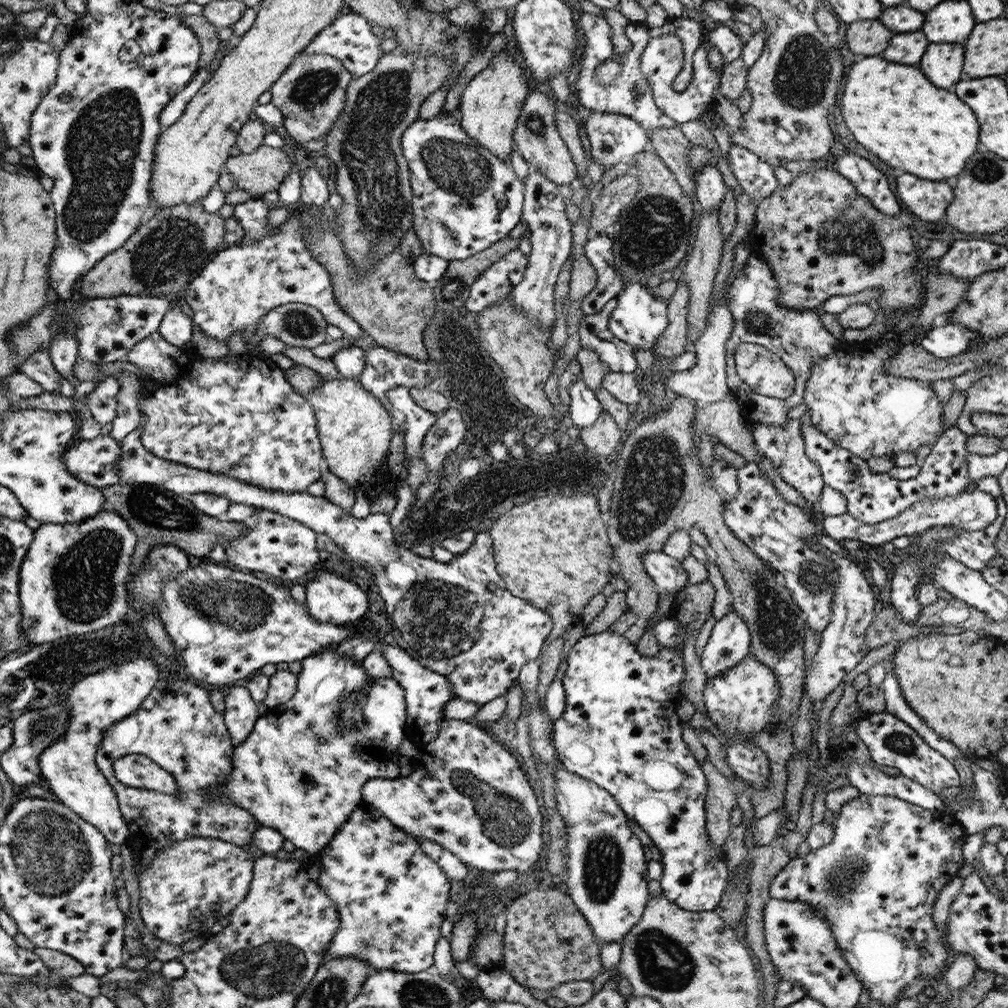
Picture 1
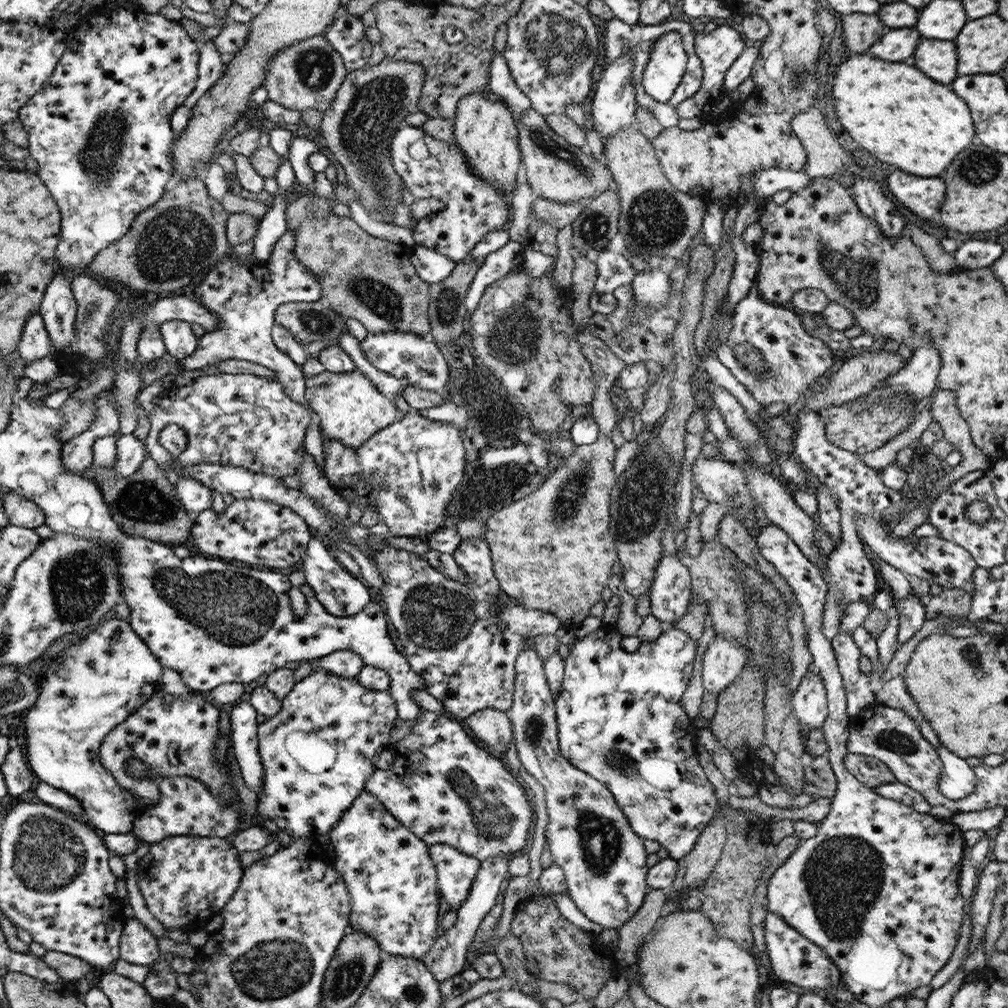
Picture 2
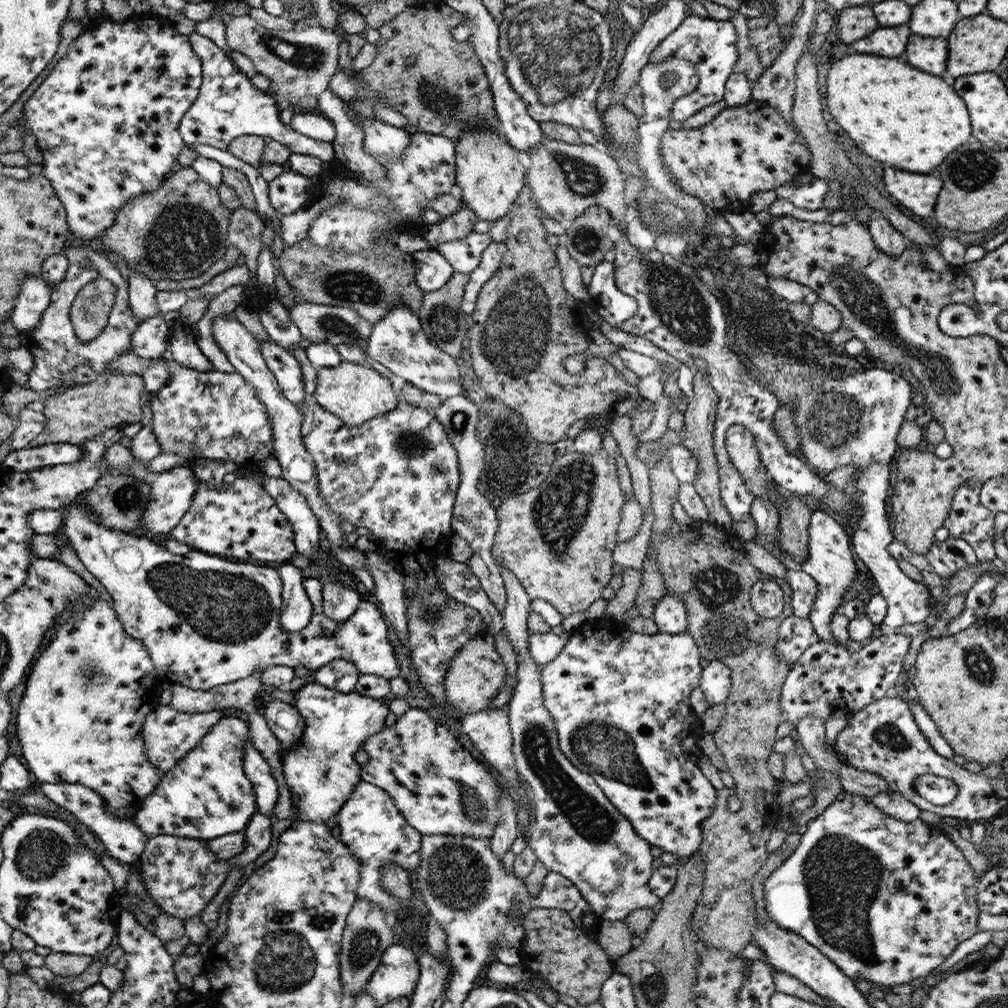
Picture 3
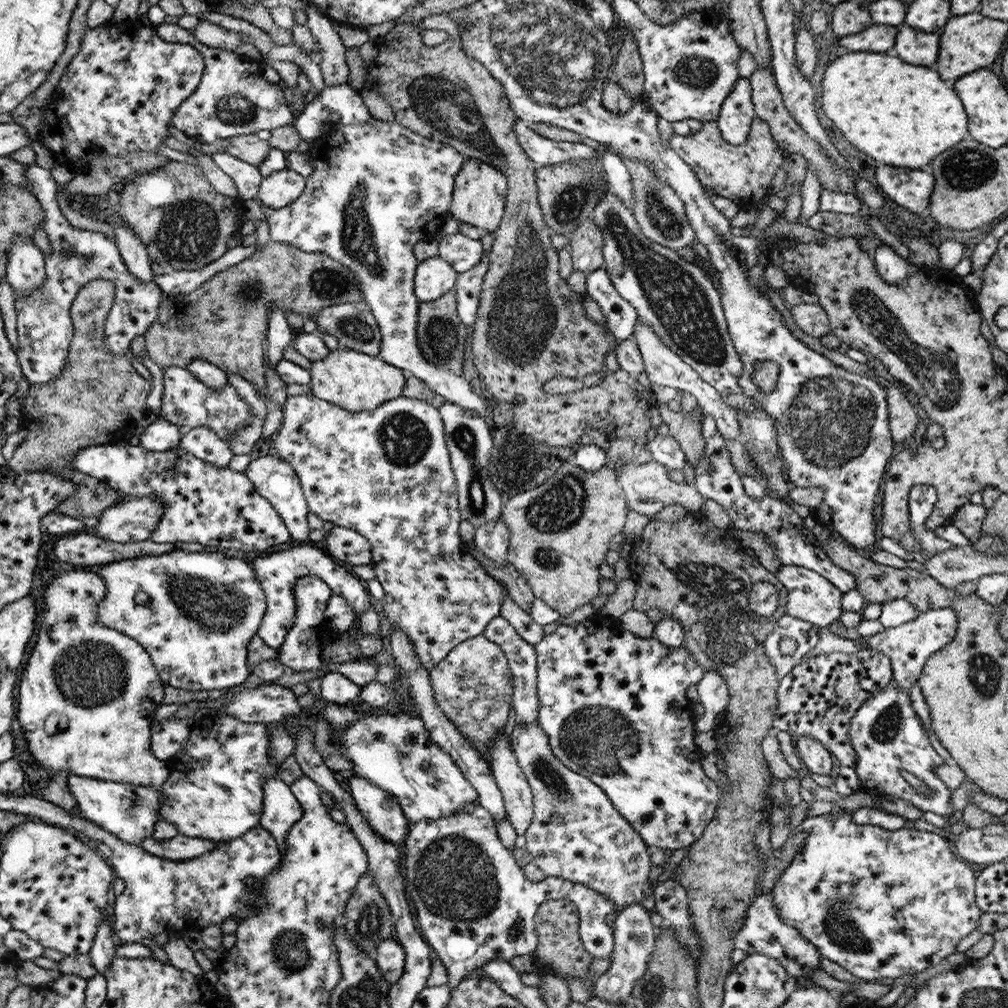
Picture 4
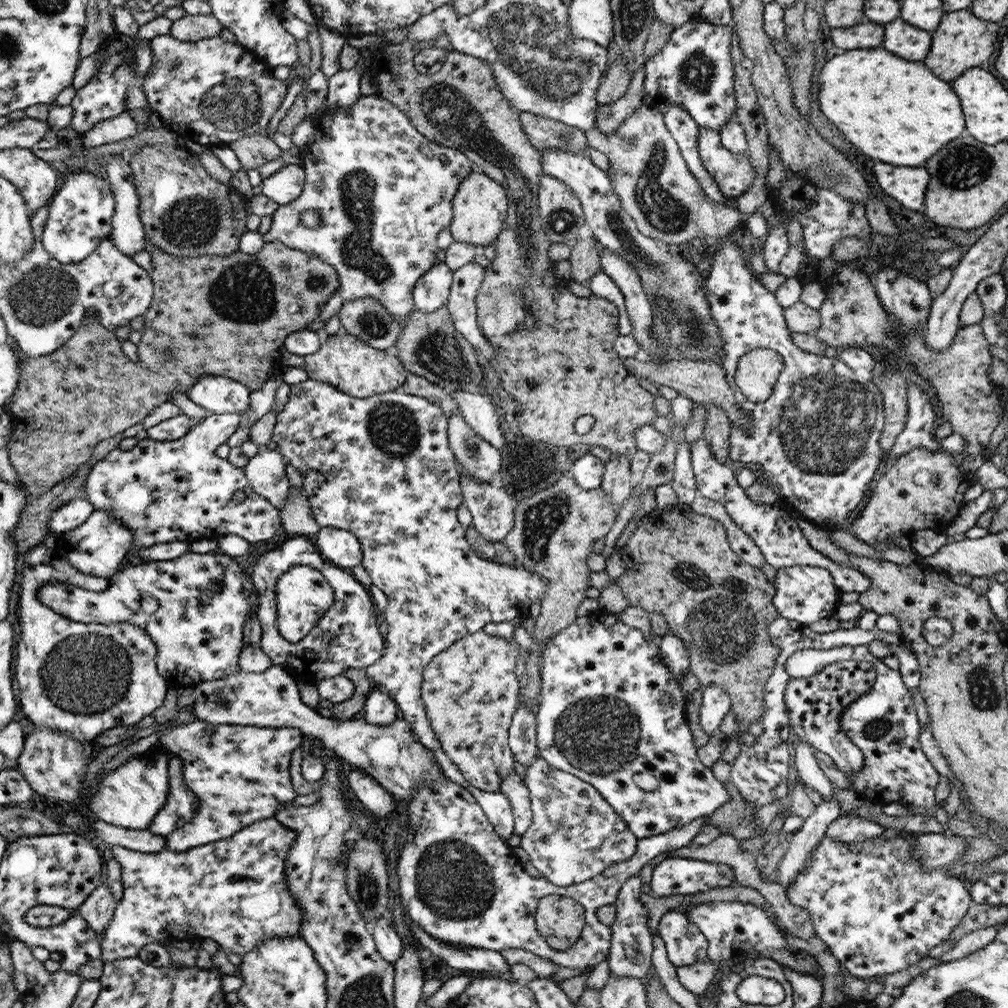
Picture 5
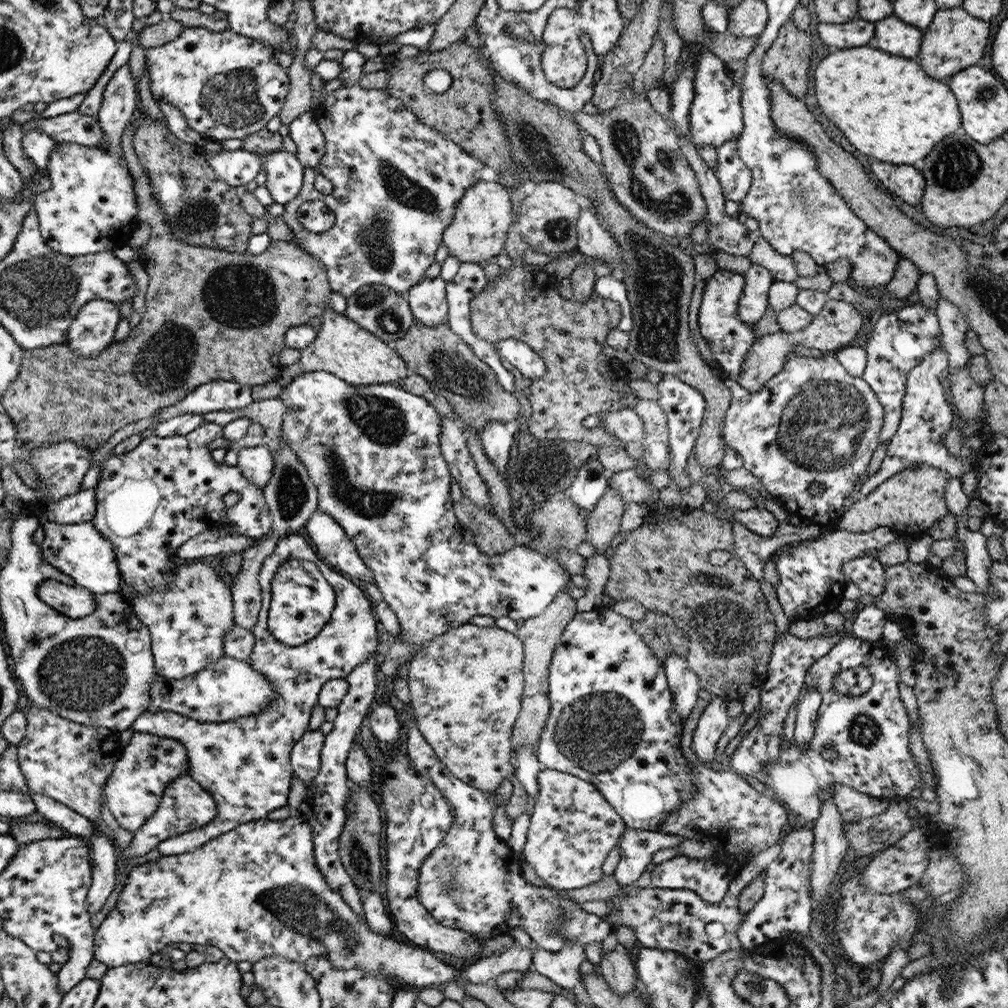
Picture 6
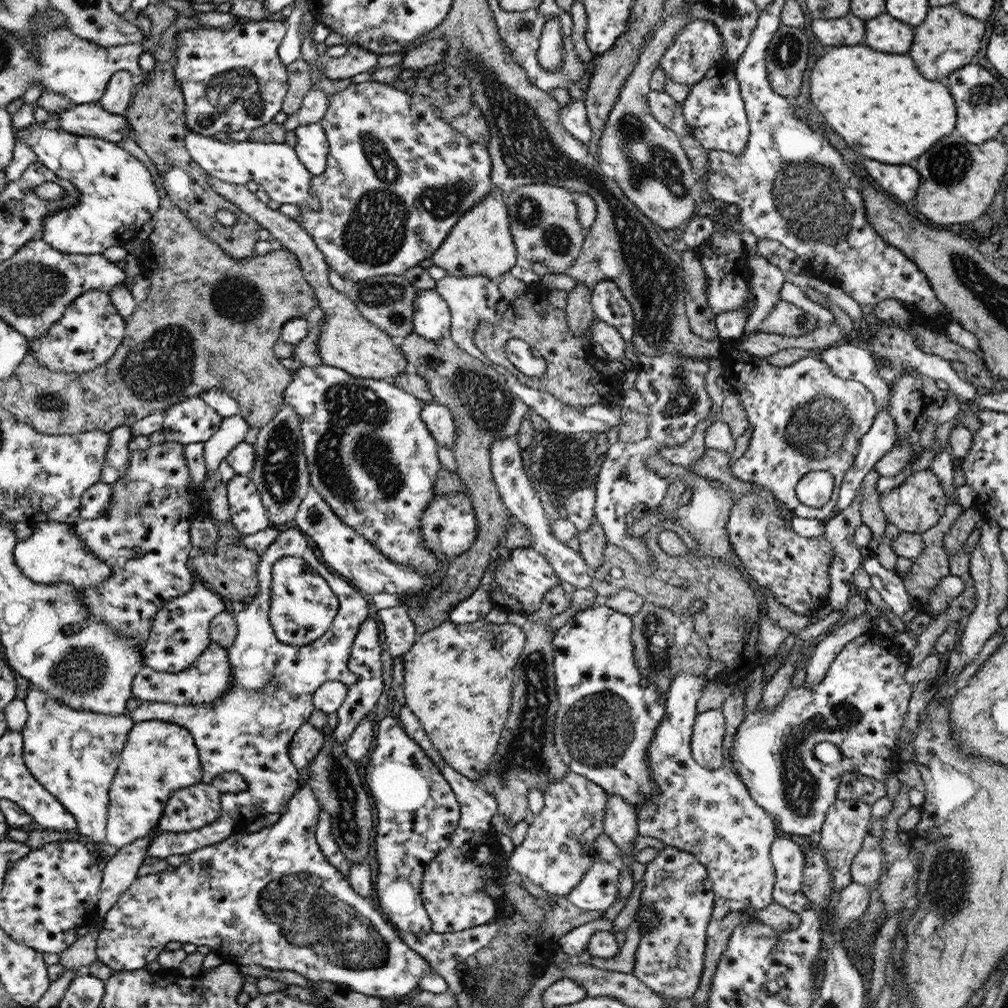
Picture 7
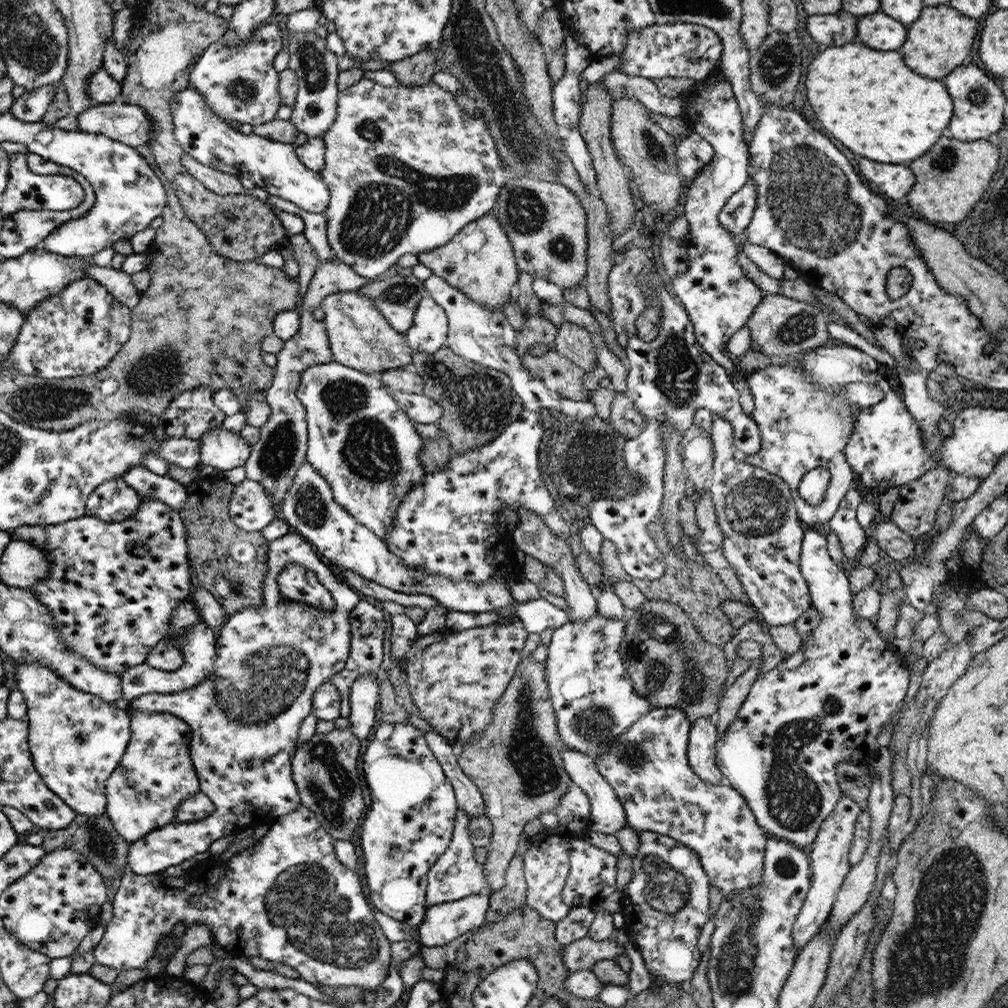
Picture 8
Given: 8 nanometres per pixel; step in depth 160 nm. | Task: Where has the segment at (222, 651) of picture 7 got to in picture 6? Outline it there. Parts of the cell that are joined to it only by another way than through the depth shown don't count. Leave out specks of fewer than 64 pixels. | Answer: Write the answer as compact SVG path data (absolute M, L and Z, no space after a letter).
M225 655L208 668L178 680L158 675L150 696L151 704L162 711L174 712L198 722L222 723L258 714L275 698L275 688L246 661Z

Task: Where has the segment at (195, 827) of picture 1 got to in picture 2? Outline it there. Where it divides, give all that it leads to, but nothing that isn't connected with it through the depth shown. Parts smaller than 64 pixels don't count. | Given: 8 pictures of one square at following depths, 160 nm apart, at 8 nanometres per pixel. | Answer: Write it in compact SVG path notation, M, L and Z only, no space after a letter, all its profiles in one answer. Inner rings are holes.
M163 690L146 702L136 714L110 732L100 748L101 761L116 777L118 783L124 785L125 788L132 789L133 795L141 801L142 809L152 807L161 798L161 791L157 784L158 777L196 776L198 780L205 781L212 793L229 798L233 794L229 772L214 756L219 739L218 720L220 720L220 712L206 700L206 694L196 692L187 697L177 697ZM132 759L142 761L145 767L142 775L128 770L129 762Z

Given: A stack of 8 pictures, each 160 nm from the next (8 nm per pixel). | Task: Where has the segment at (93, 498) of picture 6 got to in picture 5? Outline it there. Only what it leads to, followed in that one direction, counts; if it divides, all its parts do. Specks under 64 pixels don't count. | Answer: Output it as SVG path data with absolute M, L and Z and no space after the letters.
M72 499L50 514L48 528L50 532L60 535L62 532L81 527L95 511L92 502L86 499Z

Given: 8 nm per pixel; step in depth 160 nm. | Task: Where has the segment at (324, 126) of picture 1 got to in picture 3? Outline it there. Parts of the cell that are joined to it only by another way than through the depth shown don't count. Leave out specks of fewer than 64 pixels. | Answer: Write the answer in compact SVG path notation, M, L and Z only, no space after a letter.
M247 15L230 18L230 24L226 28L226 44L232 52L247 56L256 67L256 73L266 76L266 79L271 81L270 91L279 95L284 103L292 100L295 104L299 102L300 98L318 97L329 89L333 77L337 75L342 45L341 38L335 32L321 28L318 24L299 27L292 32L270 30L262 27L256 20L250 19L250 16Z

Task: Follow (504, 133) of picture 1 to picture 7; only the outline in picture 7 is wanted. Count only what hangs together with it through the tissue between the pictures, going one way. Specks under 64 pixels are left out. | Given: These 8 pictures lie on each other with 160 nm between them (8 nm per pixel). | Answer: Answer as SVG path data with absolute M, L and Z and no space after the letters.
M497 190L490 191L484 199L479 200L468 212L465 212L460 220L454 224L448 236L442 241L440 248L431 256L434 265L447 270L450 276L486 276L490 282L498 282L502 274L517 264L518 254L510 232L508 207L504 197Z

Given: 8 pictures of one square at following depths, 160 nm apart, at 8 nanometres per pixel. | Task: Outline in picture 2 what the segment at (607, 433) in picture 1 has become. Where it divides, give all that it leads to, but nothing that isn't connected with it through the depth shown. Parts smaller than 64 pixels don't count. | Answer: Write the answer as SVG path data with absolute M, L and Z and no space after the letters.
M599 433L596 442L589 445L576 446L573 453L568 455L568 460L550 476L542 487L535 492L528 494L525 498L516 500L510 505L496 511L493 516L487 520L487 529L485 530L484 540L488 544L490 550L493 571L499 580L502 590L510 597L514 597L520 605L528 609L542 610L550 613L550 615L558 617L560 627L562 628L578 628L582 622L590 616L590 609L601 600L601 591L607 585L613 585L615 579L612 573L612 566L618 561L617 551L613 542L613 536L610 534L610 492L612 486L616 484L618 476L612 471L614 454L617 448L615 442L604 433Z

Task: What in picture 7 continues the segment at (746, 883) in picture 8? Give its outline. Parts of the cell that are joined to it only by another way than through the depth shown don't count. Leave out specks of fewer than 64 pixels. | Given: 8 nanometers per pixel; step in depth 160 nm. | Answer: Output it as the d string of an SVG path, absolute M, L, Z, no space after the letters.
M678 673L667 692L667 707L655 736L647 748L648 766L659 793L636 806L638 830L642 836L652 836L672 847L689 852L707 868L716 897L727 898L734 905L766 908L773 902L775 868L771 861L771 846L778 837L778 828L772 815L766 812L750 796L748 787L732 769L721 767L717 772L702 768L693 760L691 738L696 720L697 702L701 689L708 683L707 677L692 673Z

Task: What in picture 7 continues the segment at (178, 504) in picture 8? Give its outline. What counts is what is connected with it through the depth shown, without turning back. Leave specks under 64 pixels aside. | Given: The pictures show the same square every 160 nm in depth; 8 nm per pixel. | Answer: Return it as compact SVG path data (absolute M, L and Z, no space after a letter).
M119 426L110 433L109 447L101 470L101 482L112 486L116 481L122 480L131 455L128 443L133 437L128 426Z

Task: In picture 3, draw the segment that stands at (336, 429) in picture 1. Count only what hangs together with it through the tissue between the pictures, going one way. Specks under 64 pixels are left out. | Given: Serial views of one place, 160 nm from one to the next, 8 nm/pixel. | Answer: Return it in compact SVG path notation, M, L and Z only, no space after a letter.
M342 361L332 368L319 368L317 385L312 395L324 409L336 413L345 424L360 426L380 415L393 411L398 404L388 378L380 378L371 366Z

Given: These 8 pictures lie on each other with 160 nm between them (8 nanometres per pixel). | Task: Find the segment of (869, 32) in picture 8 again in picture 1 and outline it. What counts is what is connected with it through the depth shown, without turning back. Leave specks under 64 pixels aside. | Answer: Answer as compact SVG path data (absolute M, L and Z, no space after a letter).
M930 44L920 68L938 88L950 88L962 76L964 46L960 44Z

